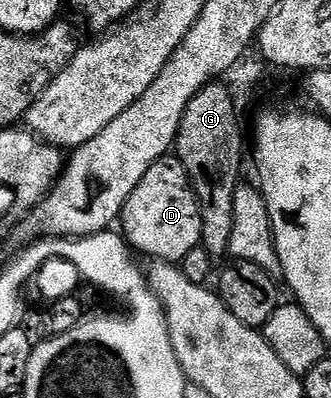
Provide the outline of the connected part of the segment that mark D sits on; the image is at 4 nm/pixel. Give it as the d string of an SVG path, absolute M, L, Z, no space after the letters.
M175 154L162 157L146 170L142 182L134 186L134 194L126 198L118 224L129 249L156 260L179 262L190 254L190 250L201 247L202 222L198 202L186 166L182 166Z

